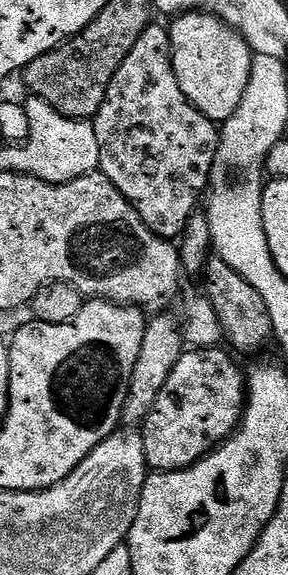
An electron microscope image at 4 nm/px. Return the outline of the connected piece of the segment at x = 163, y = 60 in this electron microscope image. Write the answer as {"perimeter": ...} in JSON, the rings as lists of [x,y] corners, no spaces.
{"perimeter":[[[152,22],[137,38],[137,46],[129,50],[129,58],[121,62],[121,70],[113,74],[105,102],[93,121],[101,150],[99,168],[104,176],[121,190],[121,194],[141,214],[141,218],[164,240],[182,237],[187,222],[196,215],[199,199],[204,199],[216,171],[215,155],[219,152],[219,133],[216,121],[210,120],[181,90],[171,61],[171,34],[159,22]]]}

